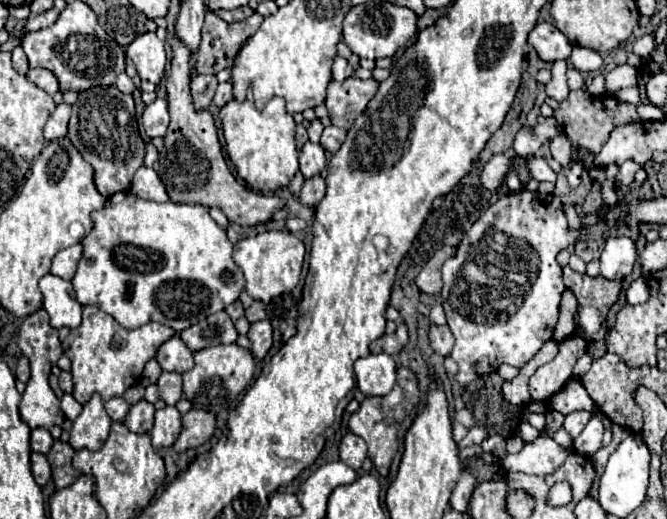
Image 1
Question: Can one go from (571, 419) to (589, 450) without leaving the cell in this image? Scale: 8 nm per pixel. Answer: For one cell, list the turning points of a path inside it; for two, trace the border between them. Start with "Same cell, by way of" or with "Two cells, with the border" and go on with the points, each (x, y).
Two cells, with the border (573, 440), (578, 438), (578, 435), (582, 433), (584, 427), (586, 427), (586, 425), (588, 424), (588, 421), (591, 417), (591, 412)

